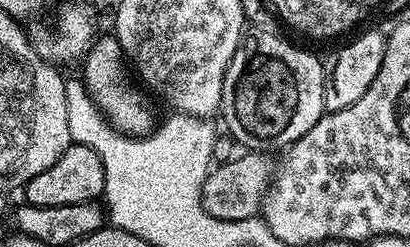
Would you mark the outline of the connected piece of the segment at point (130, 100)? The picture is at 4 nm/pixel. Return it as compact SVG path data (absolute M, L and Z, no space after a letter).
M107 36L107 38L98 37L92 43L91 51L88 52L84 59L81 68L83 69L81 81L86 86L87 92L96 106L99 107L103 117L112 126L122 131L123 134L146 136L157 125L155 110L151 107L152 99L134 81L131 83L127 79L128 67L125 65L123 57L123 49L119 47L119 42L113 36Z

